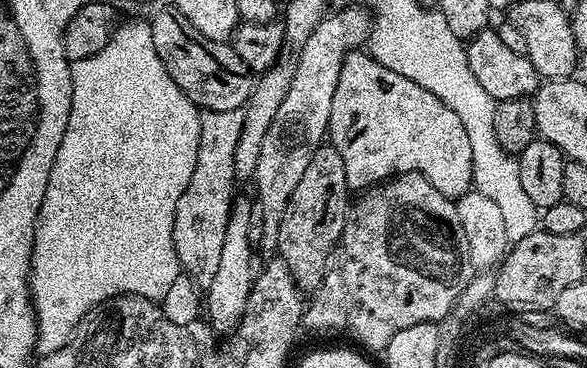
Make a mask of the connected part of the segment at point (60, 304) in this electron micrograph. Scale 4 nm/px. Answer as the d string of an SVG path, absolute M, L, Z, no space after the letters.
M136 18L133 22L121 21L117 25L114 36L110 36L110 44L102 48L94 56L86 56L86 60L71 63L72 67L72 107L70 120L66 124L66 136L62 136L62 144L58 148L58 156L54 160L54 168L50 172L50 180L46 184L46 196L42 196L42 208L38 212L38 220L34 228L32 241L32 267L28 273L28 289L32 291L32 311L37 314L38 306L44 306L44 346L62 348L72 338L76 325L96 306L117 298L119 294L137 294L143 298L163 300L170 284L178 280L182 272L178 252L174 252L174 208L178 208L178 196L186 192L186 184L190 184L190 176L194 176L194 168L198 164L198 144L200 143L201 109L194 105L170 80L170 74L158 60L158 52L154 52L154 36L151 21Z

